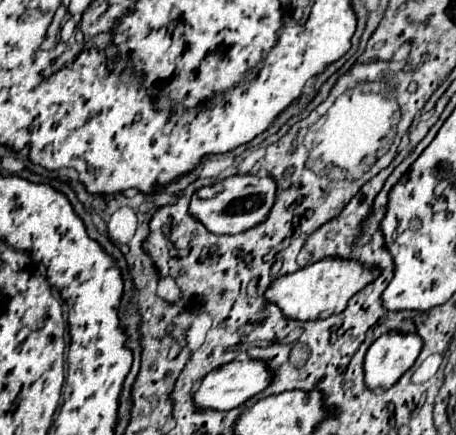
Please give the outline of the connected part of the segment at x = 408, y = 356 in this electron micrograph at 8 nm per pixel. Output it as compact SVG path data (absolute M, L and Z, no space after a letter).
M383 334L365 354L365 386L391 388L417 360L423 340L417 334Z

